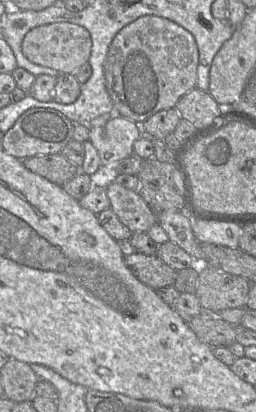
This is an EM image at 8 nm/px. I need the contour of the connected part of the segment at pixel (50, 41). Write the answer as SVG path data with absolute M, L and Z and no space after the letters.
M67 22L52 23L31 29L24 36L21 45L23 55L30 62L71 75L75 75L81 66L88 63L91 48L90 33L80 25Z

